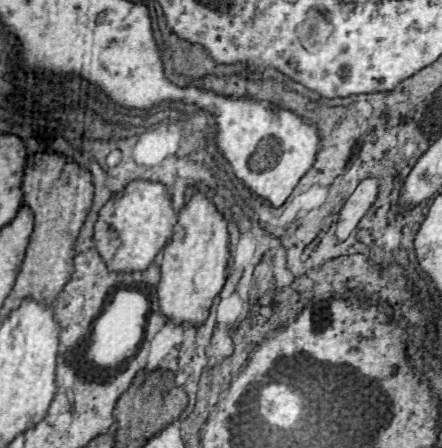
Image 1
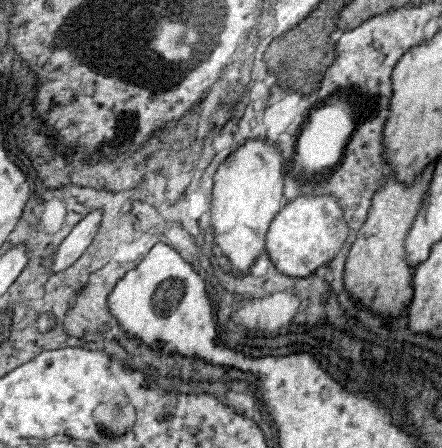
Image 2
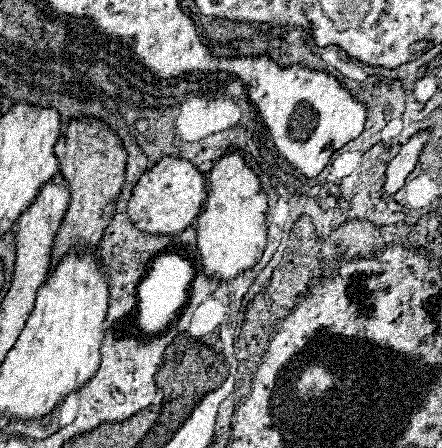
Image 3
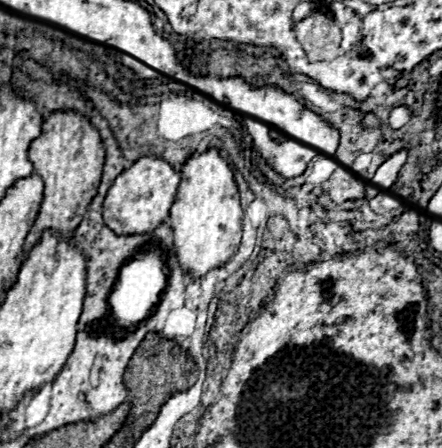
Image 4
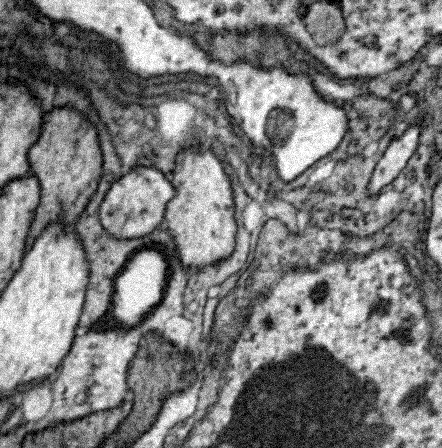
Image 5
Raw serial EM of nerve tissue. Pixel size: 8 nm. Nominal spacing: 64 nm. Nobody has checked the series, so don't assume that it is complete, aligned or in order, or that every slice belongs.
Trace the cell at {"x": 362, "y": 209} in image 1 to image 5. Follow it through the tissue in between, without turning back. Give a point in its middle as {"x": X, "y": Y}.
{"x": 396, "y": 158}

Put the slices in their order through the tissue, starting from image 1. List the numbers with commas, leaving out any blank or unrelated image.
1, 2, 3, 4, 5

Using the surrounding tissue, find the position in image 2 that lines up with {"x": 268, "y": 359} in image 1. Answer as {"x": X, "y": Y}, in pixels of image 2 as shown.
{"x": 182, "y": 86}

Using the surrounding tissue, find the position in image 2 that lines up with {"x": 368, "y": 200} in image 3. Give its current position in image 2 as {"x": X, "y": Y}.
{"x": 105, "y": 219}

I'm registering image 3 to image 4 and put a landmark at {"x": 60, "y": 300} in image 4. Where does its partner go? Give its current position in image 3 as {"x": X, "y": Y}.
{"x": 91, "y": 294}

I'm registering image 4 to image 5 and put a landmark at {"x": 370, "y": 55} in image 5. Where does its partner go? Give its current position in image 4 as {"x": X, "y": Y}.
{"x": 365, "y": 66}

